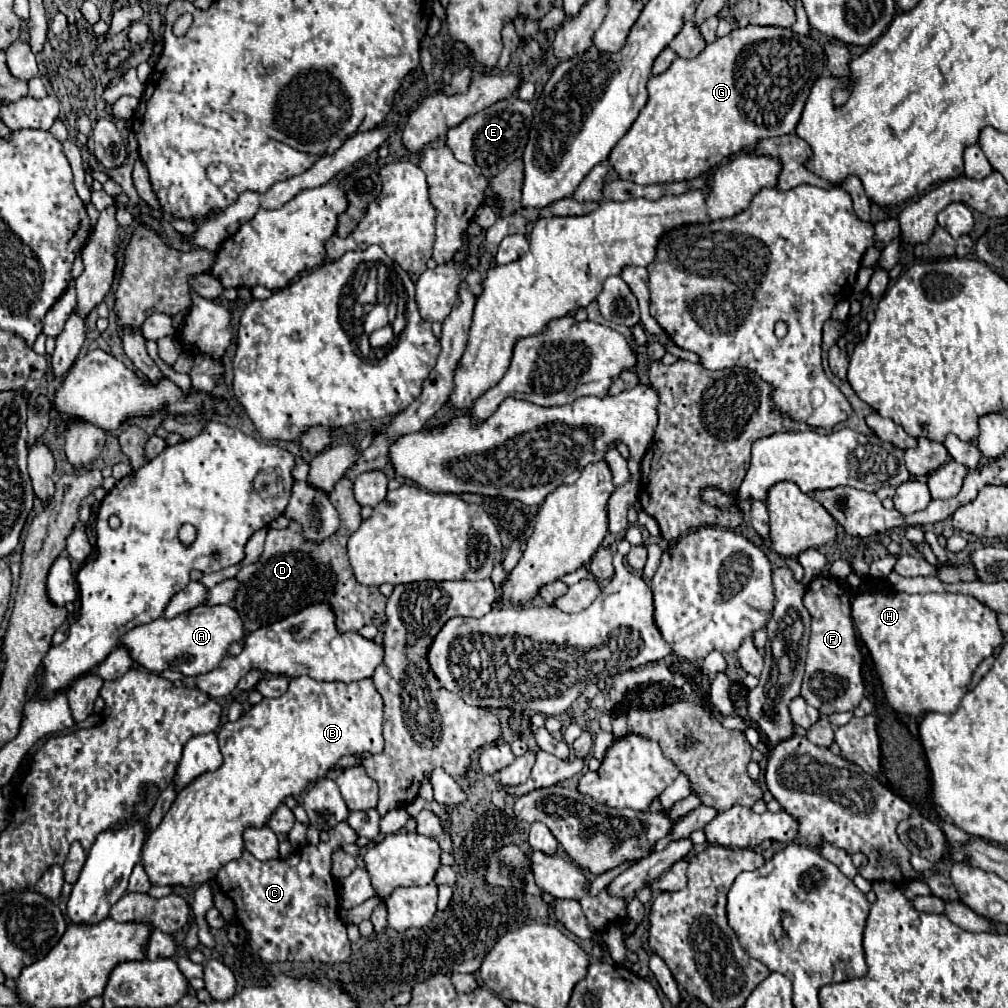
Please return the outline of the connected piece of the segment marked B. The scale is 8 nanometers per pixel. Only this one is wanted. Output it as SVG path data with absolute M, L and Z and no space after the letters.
M294 677L290 679L288 683L288 691L282 695L282 697L274 697L274 699L262 699L258 705L252 705L248 711L242 713L242 717L234 723L224 723L218 731L218 745L220 745L220 751L222 751L222 765L216 769L216 771L208 771L208 773L202 773L200 777L196 777L190 785L186 785L176 801L172 803L170 811L164 815L162 823L148 835L146 839L146 845L142 849L142 865L152 881L152 885L170 885L170 887L176 887L176 885L182 885L182 887L196 887L196 885L202 885L202 883L208 883L210 879L216 877L218 869L222 869L222 865L226 865L226 861L232 861L232 859L238 859L244 851L244 841L242 841L242 833L246 827L264 827L266 821L270 821L274 809L278 809L284 799L288 795L300 795L308 783L314 783L318 779L322 779L338 761L340 757L344 755L362 755L362 753L382 753L384 749L384 737L382 737L382 719L384 719L384 709L382 709L382 695L374 689L374 681L372 679L362 679L362 681L354 681L354 683L324 683L324 681L314 681L312 677Z

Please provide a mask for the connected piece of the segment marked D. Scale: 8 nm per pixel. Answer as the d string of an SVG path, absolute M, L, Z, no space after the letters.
M350 479L336 481L334 489L330 491L330 501L334 503L342 519L340 529L330 539L326 539L320 545L304 541L300 525L296 521L290 521L288 529L282 529L282 531L270 529L266 535L266 545L260 561L242 567L240 573L236 575L236 579L240 581L240 587L232 605L240 613L246 631L256 631L260 627L272 625L278 619L284 619L300 611L302 607L320 603L320 601L326 601L332 605L336 613L336 627L340 633L360 631L364 625L382 627L386 623L384 607L388 599L380 593L378 587L360 585L354 579L348 553L346 553L348 537L362 523L362 515L360 515L362 507L354 499L352 481Z

